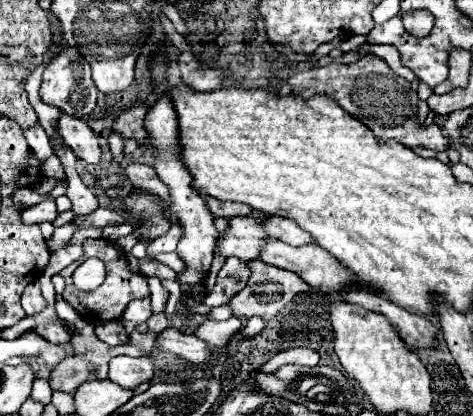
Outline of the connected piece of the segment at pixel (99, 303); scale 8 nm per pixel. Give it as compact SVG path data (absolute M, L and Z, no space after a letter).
M100 238L100 240L86 240L86 242L84 242L84 256L82 256L80 260L90 257L100 258L105 263L106 267L106 280L104 280L104 284L98 286L96 290L82 292L82 290L78 290L78 288L74 286L74 282L72 282L72 274L74 274L74 270L80 266L80 262L74 262L74 264L70 264L68 268L64 268L64 270L60 272L60 276L66 280L66 288L64 288L64 292L62 292L62 298L64 298L64 300L66 300L66 302L68 302L68 304L70 304L70 306L72 306L72 308L74 308L74 310L86 320L86 322L90 322L90 324L98 324L98 322L106 322L106 320L118 320L120 314L124 314L124 310L126 310L126 306L128 306L130 300L144 298L144 296L150 294L150 290L148 290L148 282L146 282L146 276L142 276L142 274L138 274L138 272L132 272L130 266L128 266L128 258L126 258L126 254L119 247L117 253L115 245L109 240L104 238Z

